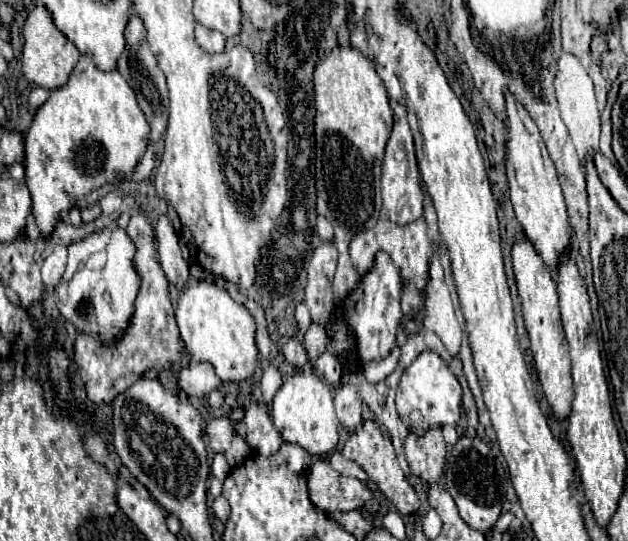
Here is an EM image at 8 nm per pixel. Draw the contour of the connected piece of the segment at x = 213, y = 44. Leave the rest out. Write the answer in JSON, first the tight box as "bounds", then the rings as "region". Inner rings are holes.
{"bounds":[195,25,225,53],"region":[[[203,25],[195,27],[195,39],[209,53],[223,53],[223,49],[225,49],[225,35],[219,31],[207,29]]]}

